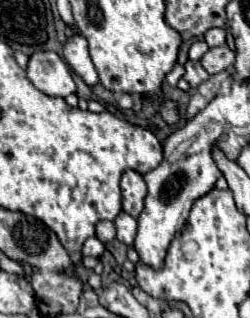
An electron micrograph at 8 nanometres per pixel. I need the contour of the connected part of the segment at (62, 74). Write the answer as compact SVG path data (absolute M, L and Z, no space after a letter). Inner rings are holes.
M35 51L25 69L29 81L43 93L53 97L67 97L75 93L75 83L69 67L55 51Z

